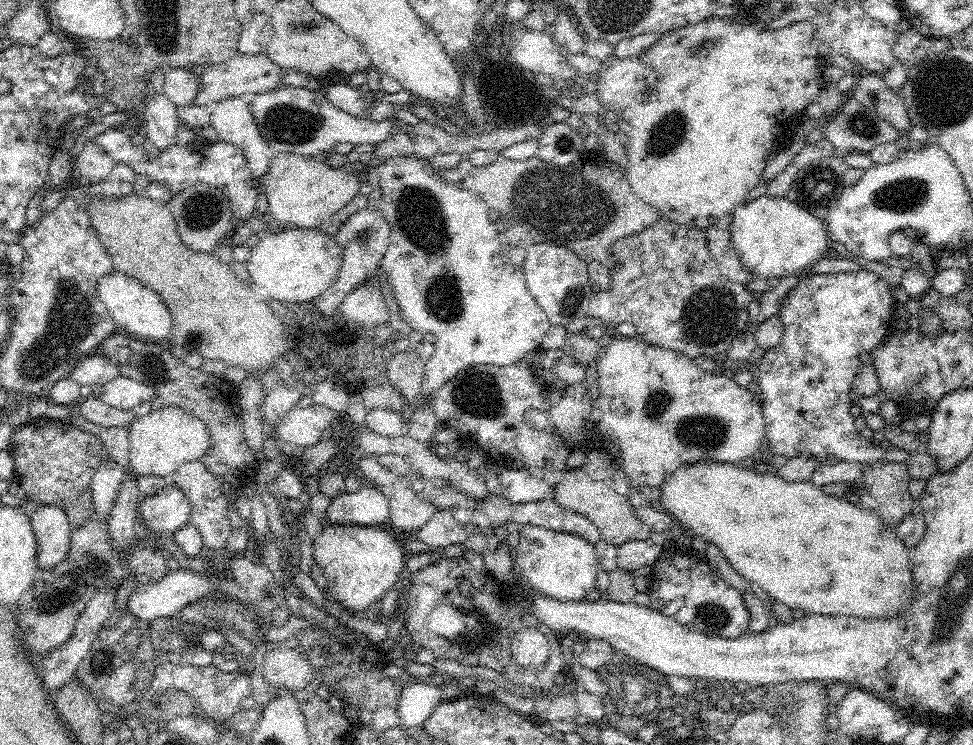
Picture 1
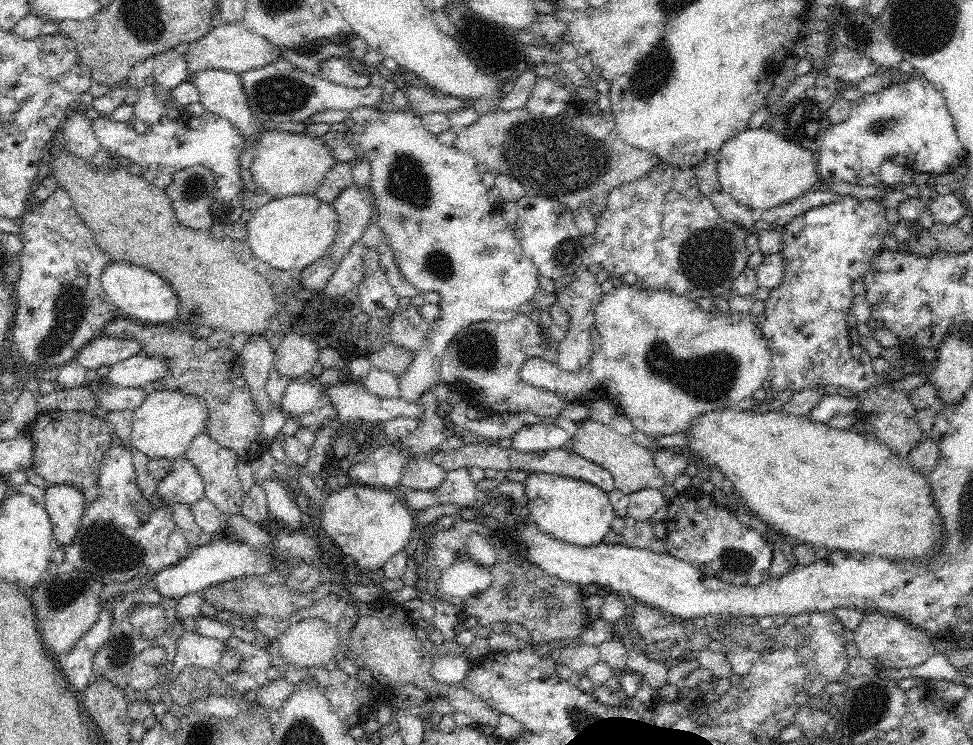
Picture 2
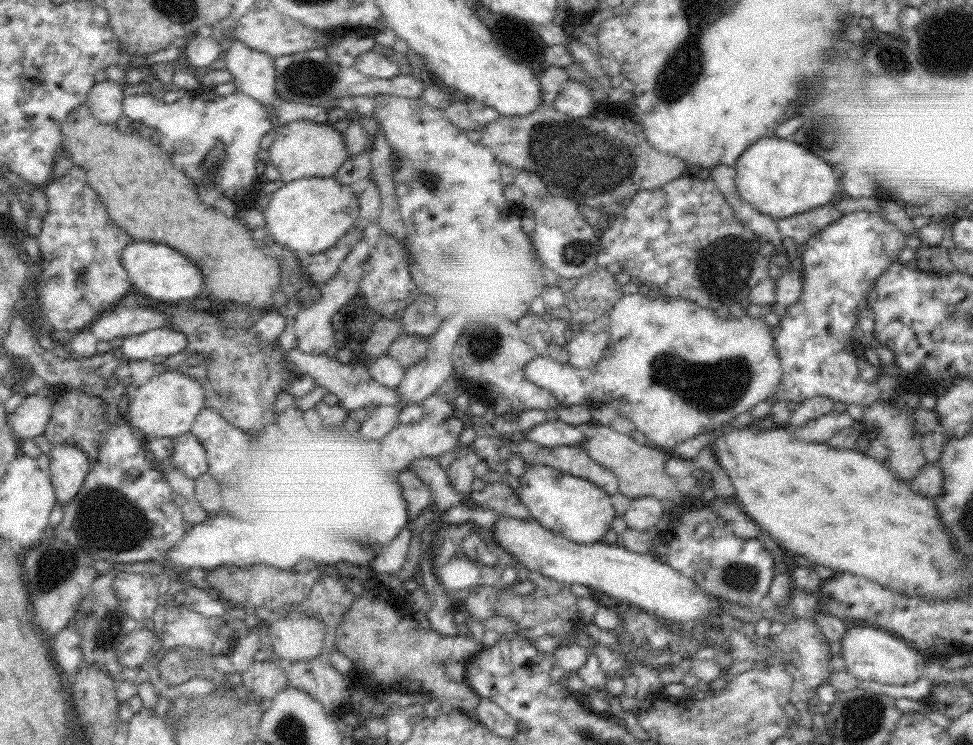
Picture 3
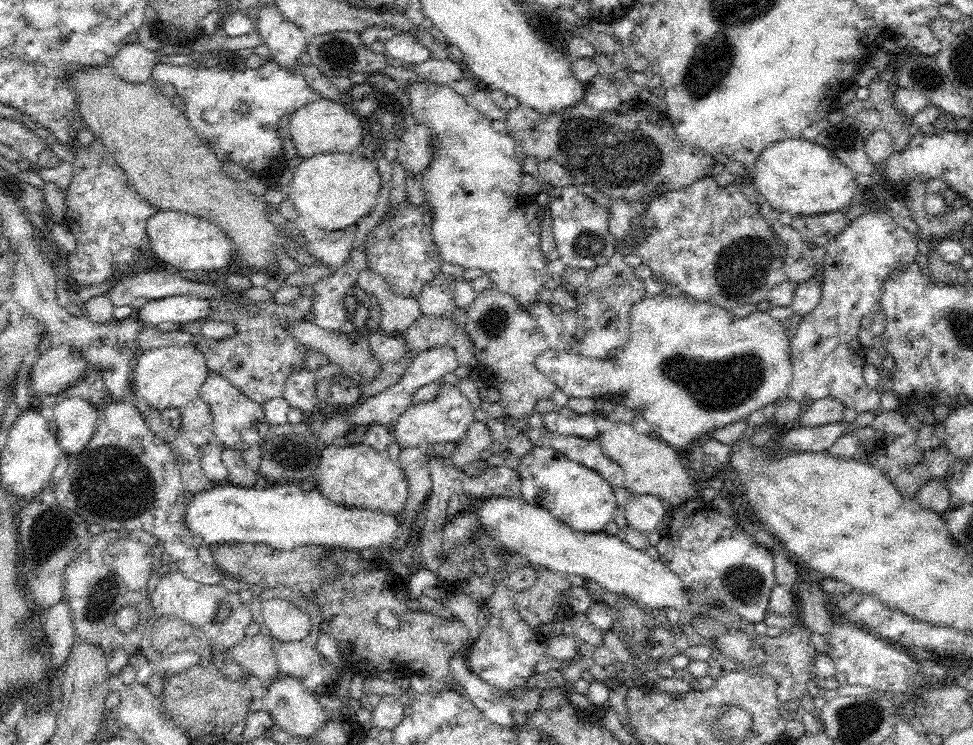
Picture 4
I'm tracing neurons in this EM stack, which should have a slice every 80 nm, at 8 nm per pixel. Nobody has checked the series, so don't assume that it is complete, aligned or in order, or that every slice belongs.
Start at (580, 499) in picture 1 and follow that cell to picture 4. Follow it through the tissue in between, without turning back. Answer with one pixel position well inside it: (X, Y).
(651, 468)

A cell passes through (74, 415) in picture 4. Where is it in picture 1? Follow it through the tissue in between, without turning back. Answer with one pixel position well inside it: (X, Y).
(51, 526)

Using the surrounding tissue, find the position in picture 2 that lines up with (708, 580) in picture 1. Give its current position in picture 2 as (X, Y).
(723, 522)

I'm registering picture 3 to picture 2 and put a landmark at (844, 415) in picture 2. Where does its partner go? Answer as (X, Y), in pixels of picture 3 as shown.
(849, 433)

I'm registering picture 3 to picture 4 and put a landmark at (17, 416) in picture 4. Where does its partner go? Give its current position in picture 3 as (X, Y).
(11, 457)

